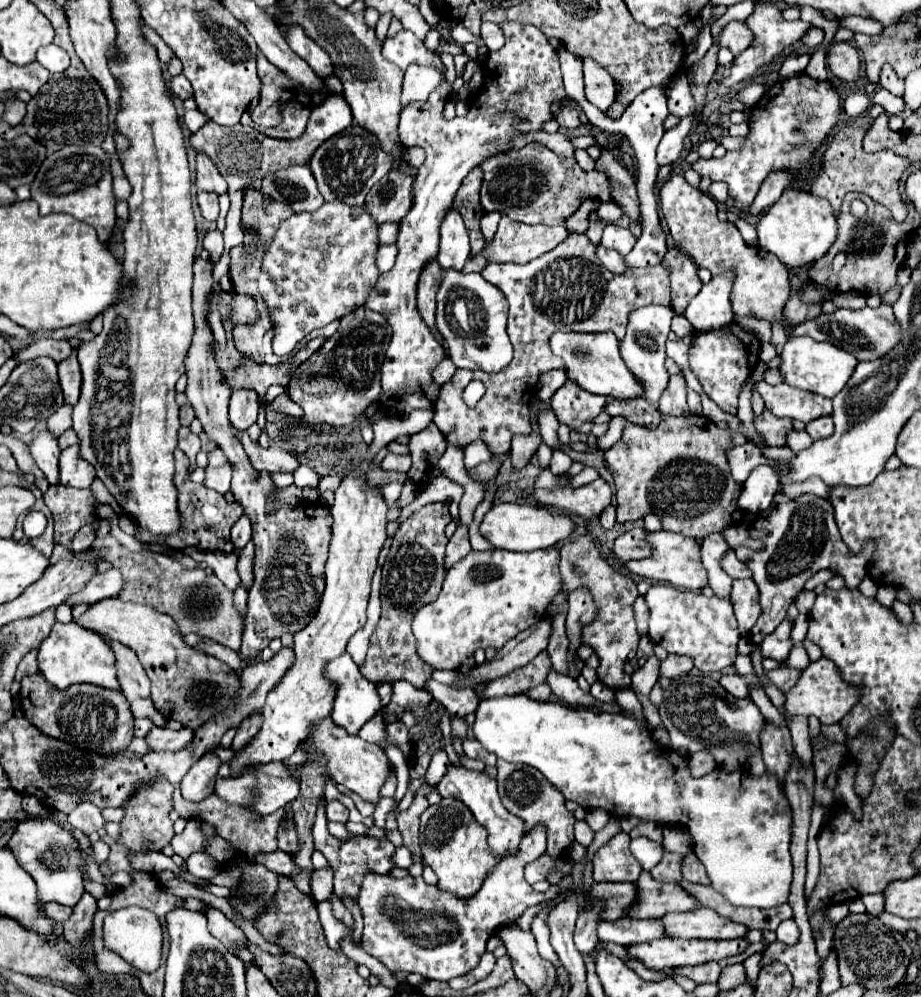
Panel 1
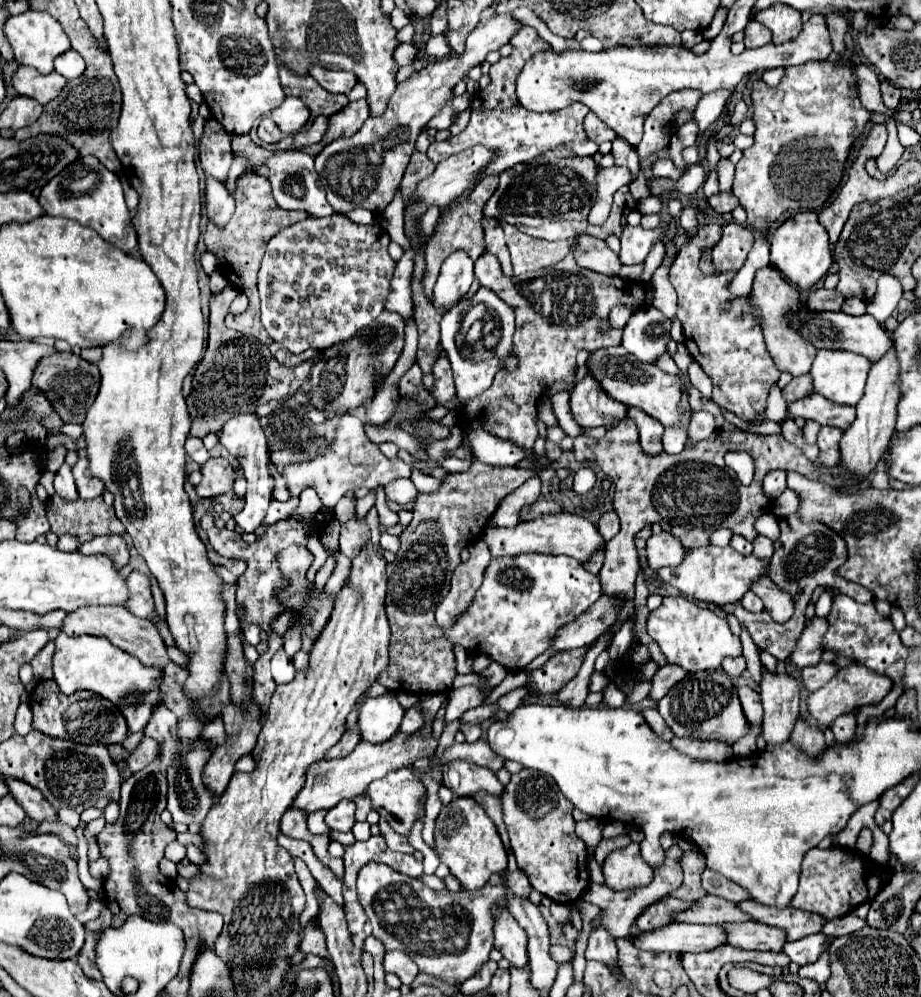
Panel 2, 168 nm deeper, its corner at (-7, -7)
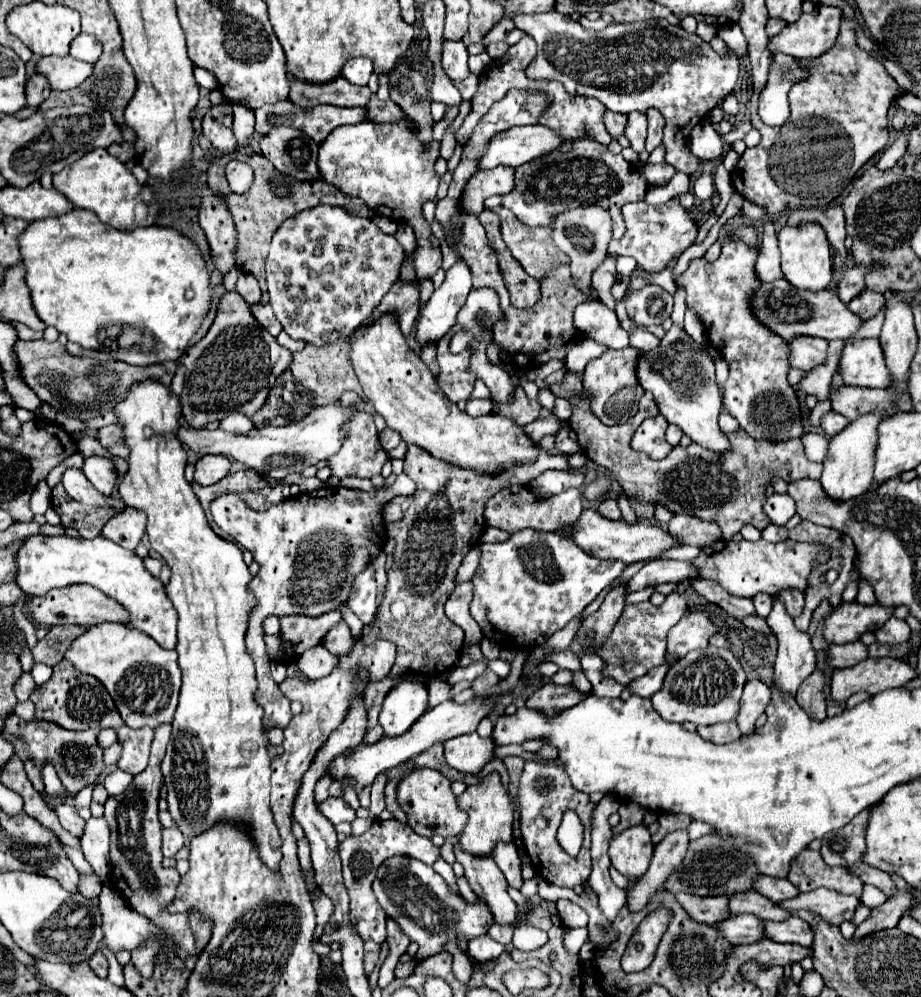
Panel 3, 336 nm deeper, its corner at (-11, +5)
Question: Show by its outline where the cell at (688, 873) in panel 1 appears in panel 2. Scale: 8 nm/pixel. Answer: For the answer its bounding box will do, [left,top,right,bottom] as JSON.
[702,870,750,902]

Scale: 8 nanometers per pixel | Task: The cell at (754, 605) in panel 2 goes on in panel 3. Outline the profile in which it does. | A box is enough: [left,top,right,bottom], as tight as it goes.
[752,592,774,618]

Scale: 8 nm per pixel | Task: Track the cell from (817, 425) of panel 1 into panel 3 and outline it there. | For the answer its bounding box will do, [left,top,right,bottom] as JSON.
[822,412,850,436]

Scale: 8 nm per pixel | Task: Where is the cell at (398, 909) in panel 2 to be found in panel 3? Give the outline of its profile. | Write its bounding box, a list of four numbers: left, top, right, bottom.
[372,856,492,960]

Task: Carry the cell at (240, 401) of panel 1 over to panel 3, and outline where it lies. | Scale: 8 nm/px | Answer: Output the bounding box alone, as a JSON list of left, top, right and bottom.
[220,412,254,434]

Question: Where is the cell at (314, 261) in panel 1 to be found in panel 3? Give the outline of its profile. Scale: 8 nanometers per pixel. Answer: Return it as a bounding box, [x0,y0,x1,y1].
[266,206,404,344]

